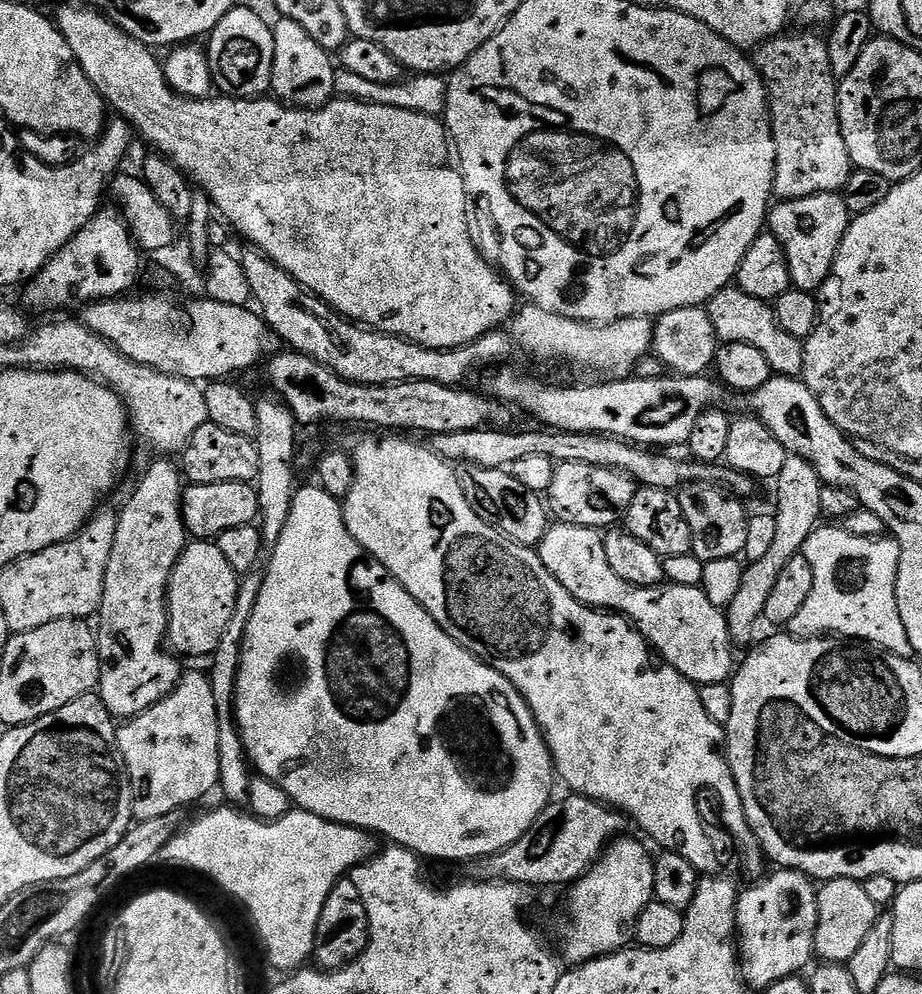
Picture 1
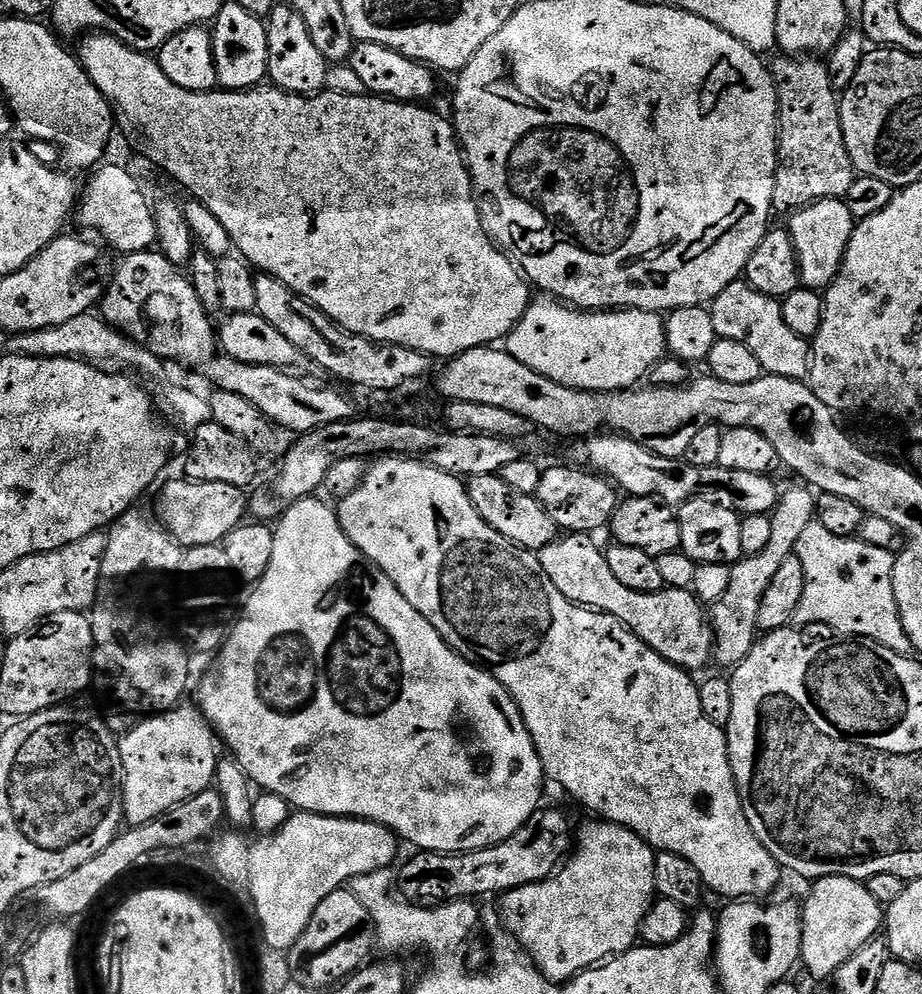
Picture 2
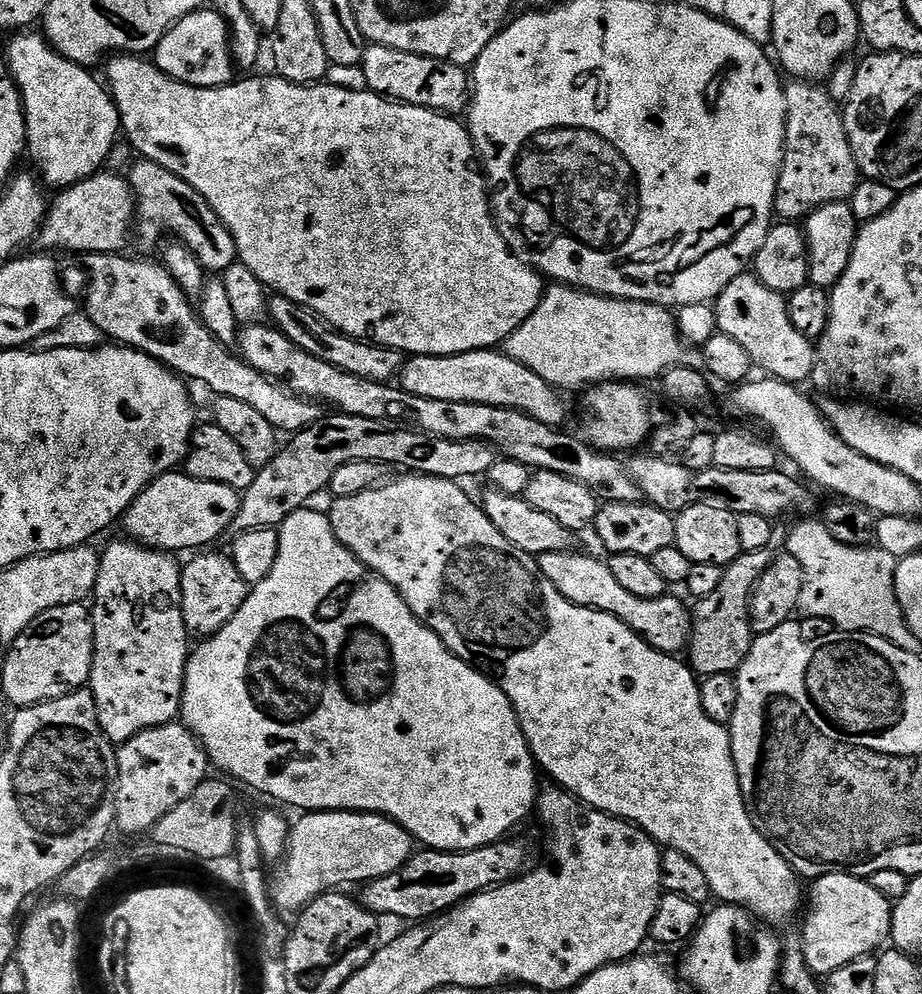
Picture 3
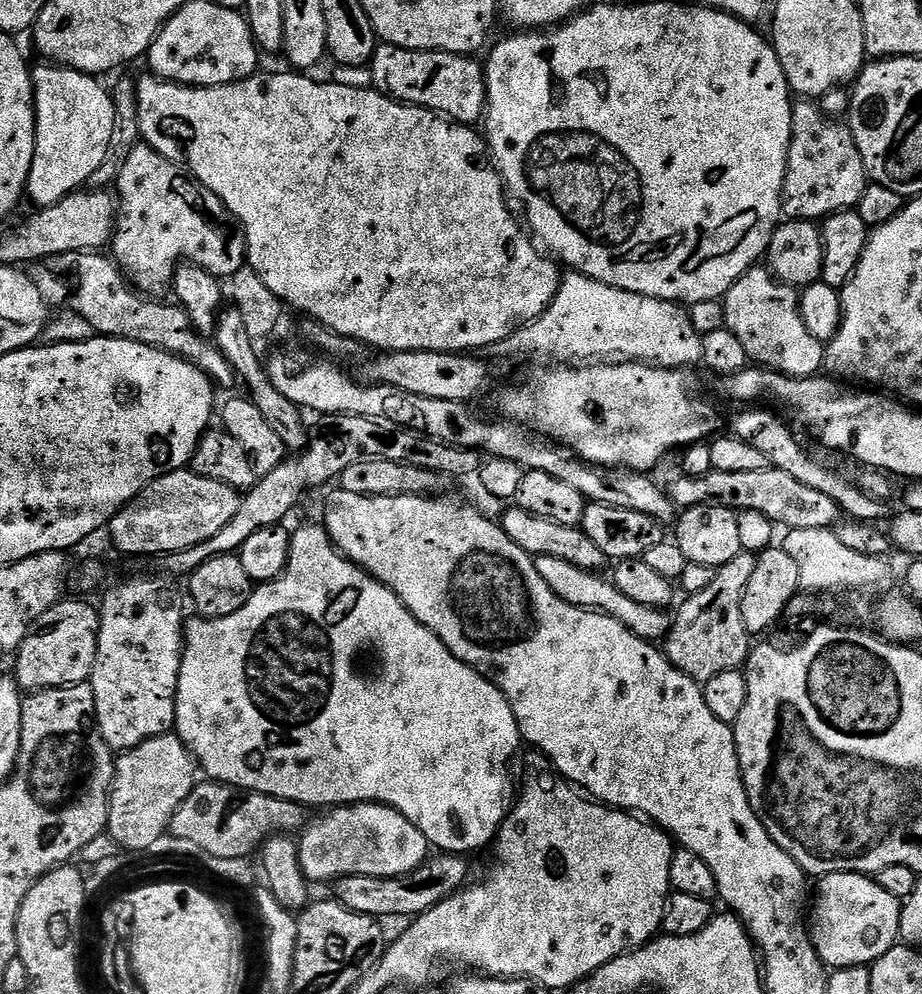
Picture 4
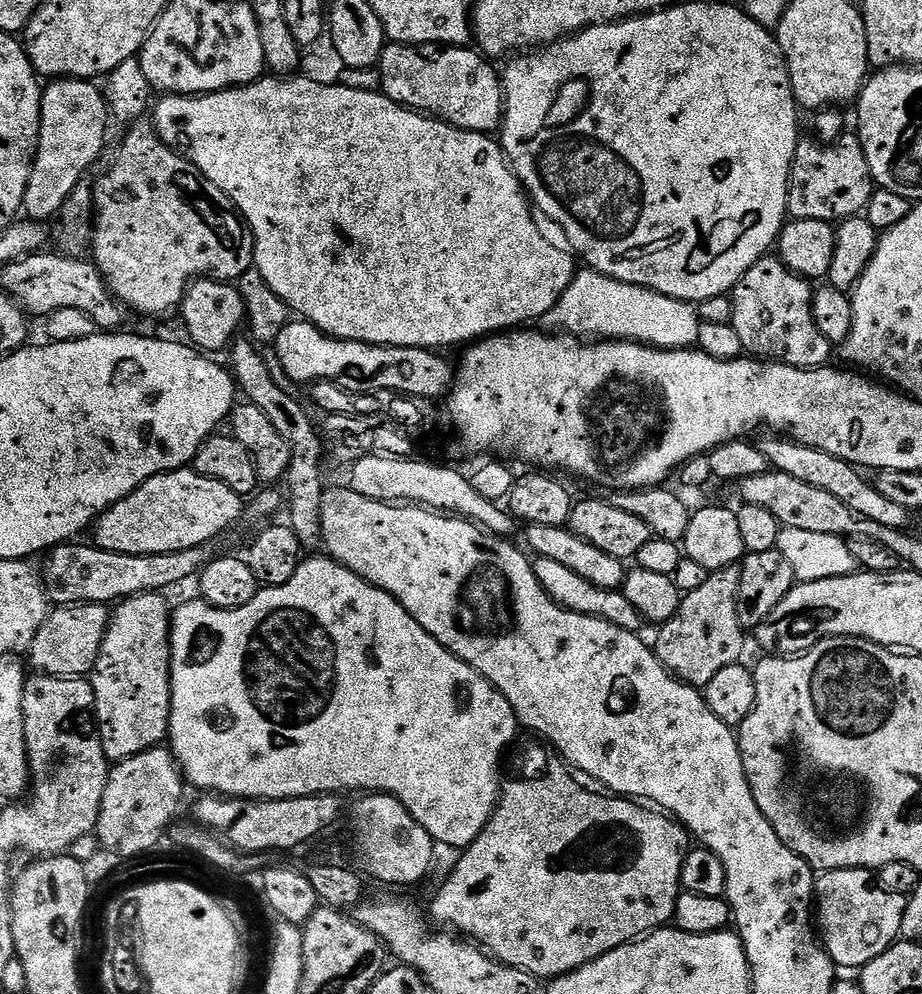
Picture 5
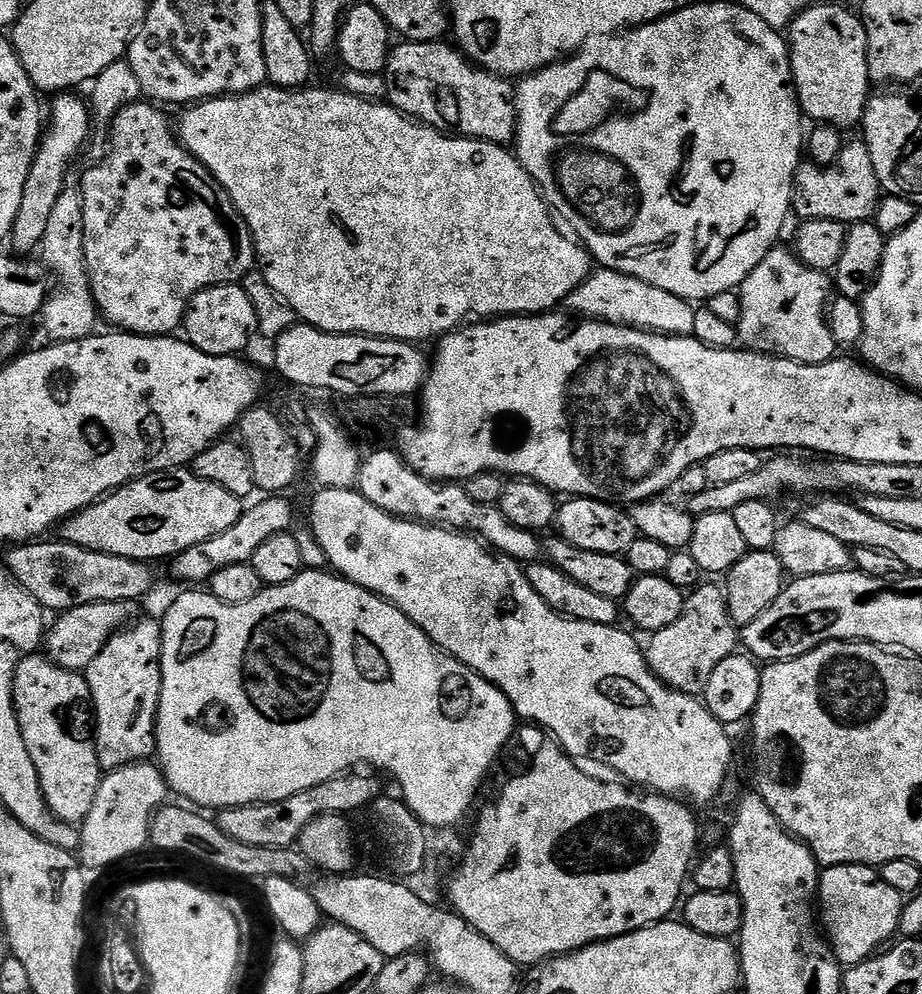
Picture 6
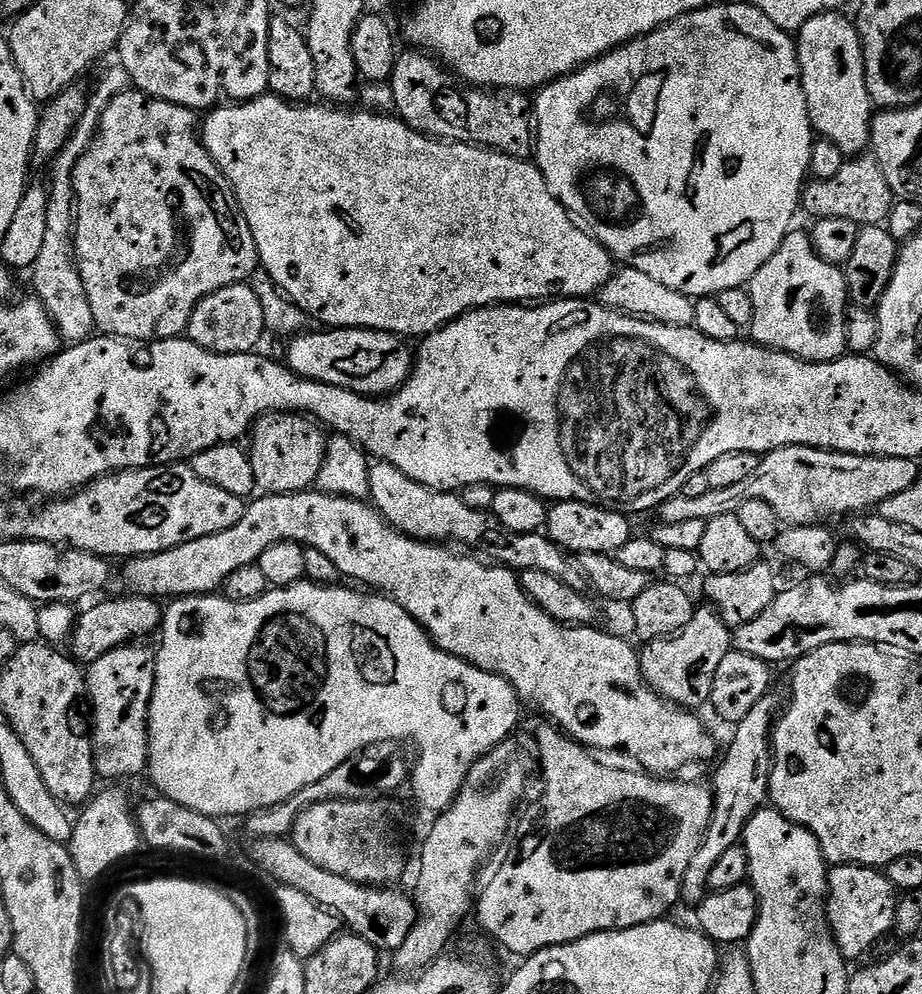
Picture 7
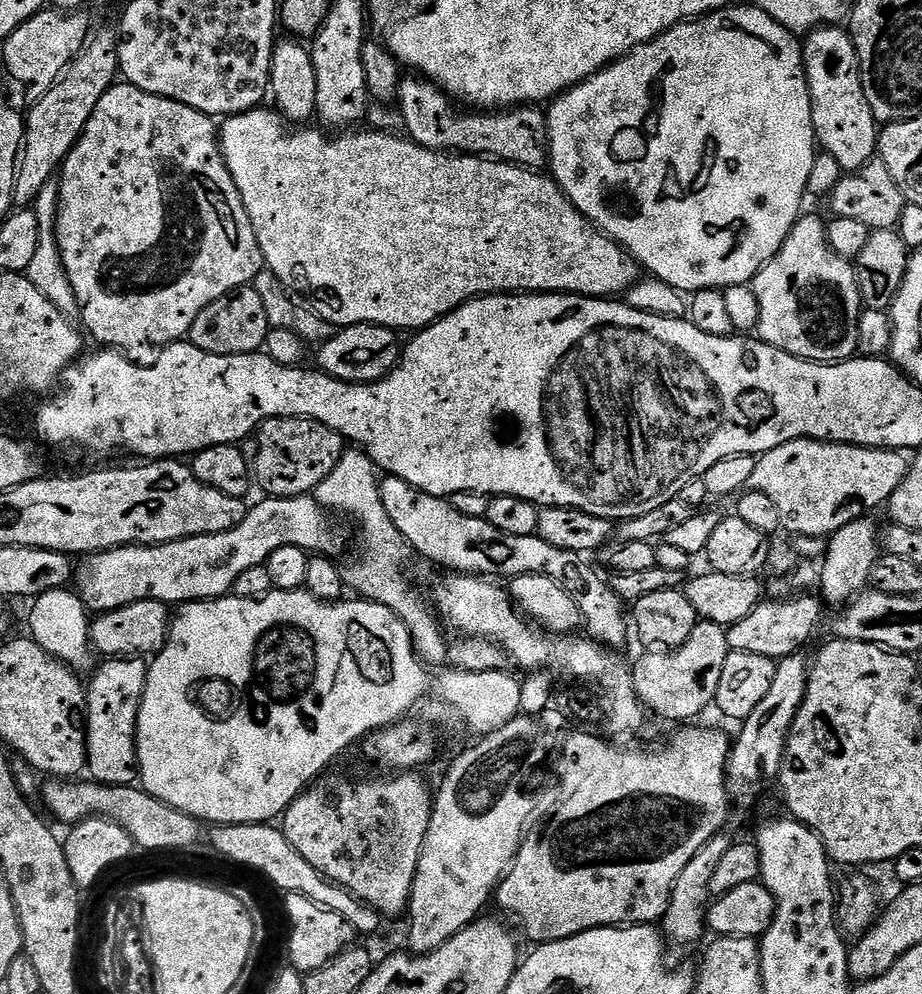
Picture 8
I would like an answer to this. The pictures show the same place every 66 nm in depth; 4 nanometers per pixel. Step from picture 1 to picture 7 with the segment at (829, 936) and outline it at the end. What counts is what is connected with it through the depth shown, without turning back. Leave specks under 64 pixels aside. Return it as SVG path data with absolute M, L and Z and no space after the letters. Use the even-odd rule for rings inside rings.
M835 865L829 869L825 908L832 935L847 961L853 962L884 934L891 933L896 923L897 903L895 888L879 869L860 865Z

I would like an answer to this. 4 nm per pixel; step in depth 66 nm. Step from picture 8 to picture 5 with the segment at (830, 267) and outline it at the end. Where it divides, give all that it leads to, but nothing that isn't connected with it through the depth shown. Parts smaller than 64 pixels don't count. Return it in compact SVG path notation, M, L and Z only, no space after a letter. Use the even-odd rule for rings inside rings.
M775 255L764 256L757 264L750 266L746 274L736 283L730 295L732 298L732 329L742 341L745 353L752 358L763 358L777 364L789 364L795 368L822 368L834 352L834 345L814 326L812 317L813 285L802 276L795 276Z

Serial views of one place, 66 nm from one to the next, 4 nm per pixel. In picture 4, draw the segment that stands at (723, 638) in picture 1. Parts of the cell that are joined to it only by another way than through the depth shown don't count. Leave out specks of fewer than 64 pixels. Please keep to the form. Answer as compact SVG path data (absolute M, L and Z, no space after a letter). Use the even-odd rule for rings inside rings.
M545 556L535 557L538 574L542 574L542 579L562 602L570 606L586 608L593 612L602 612L604 615L622 622L626 630L630 630L638 638L649 642L663 641L668 635L668 630L672 626L673 617L663 608L654 606L641 606L639 602L633 602L618 586L614 586L611 579L605 578L600 572L587 572L578 566L572 566L570 562L562 562L562 558L546 558Z

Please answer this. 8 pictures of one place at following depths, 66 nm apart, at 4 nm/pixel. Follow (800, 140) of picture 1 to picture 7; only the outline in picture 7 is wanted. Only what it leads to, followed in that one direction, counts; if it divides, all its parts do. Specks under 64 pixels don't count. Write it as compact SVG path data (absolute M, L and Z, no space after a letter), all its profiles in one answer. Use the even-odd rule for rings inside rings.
M861 154L845 159L842 170L834 178L813 179L802 193L803 211L808 211L812 218L850 218L850 222L861 226L869 224L883 225L887 221L894 203L890 182L882 174L882 166L871 154Z

